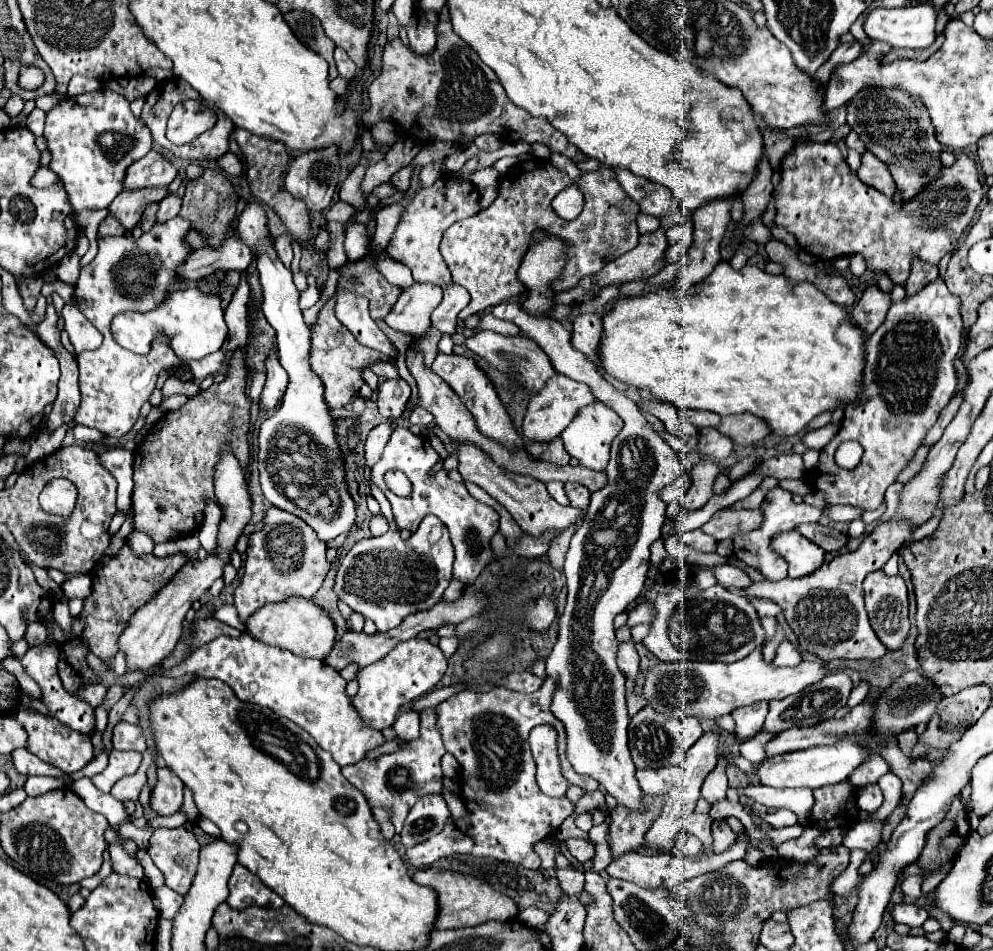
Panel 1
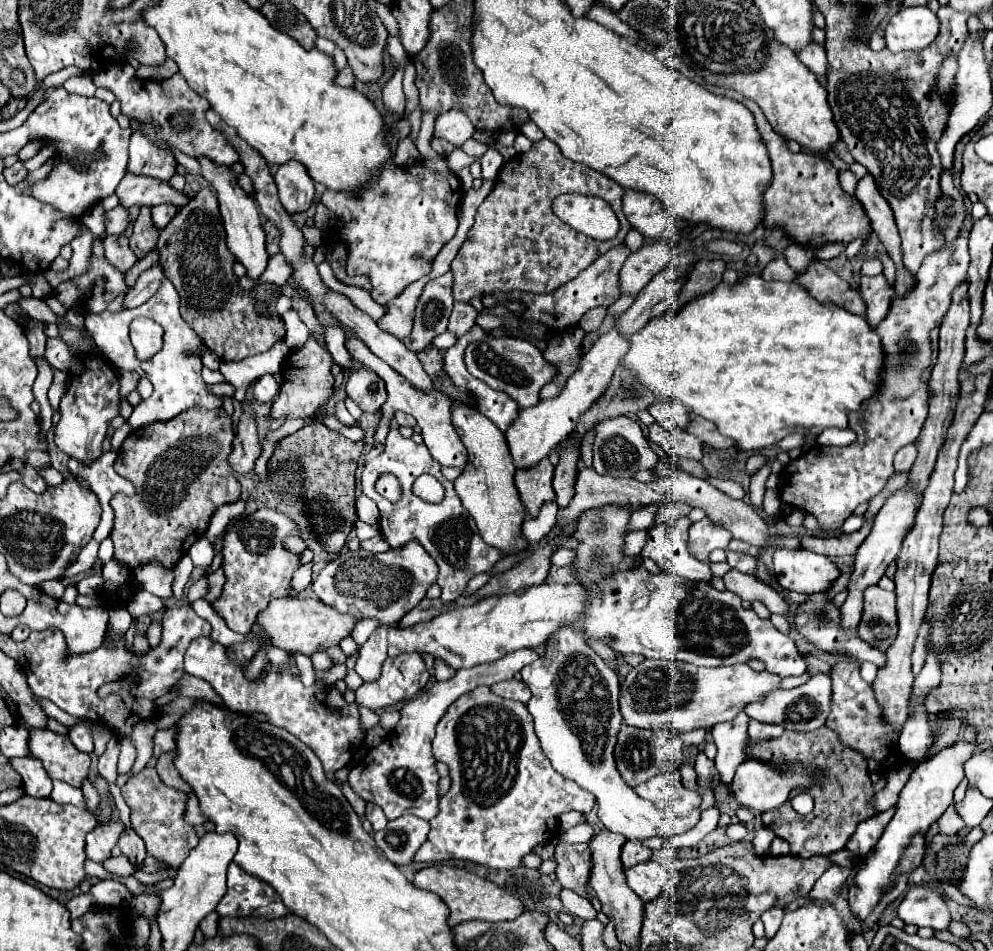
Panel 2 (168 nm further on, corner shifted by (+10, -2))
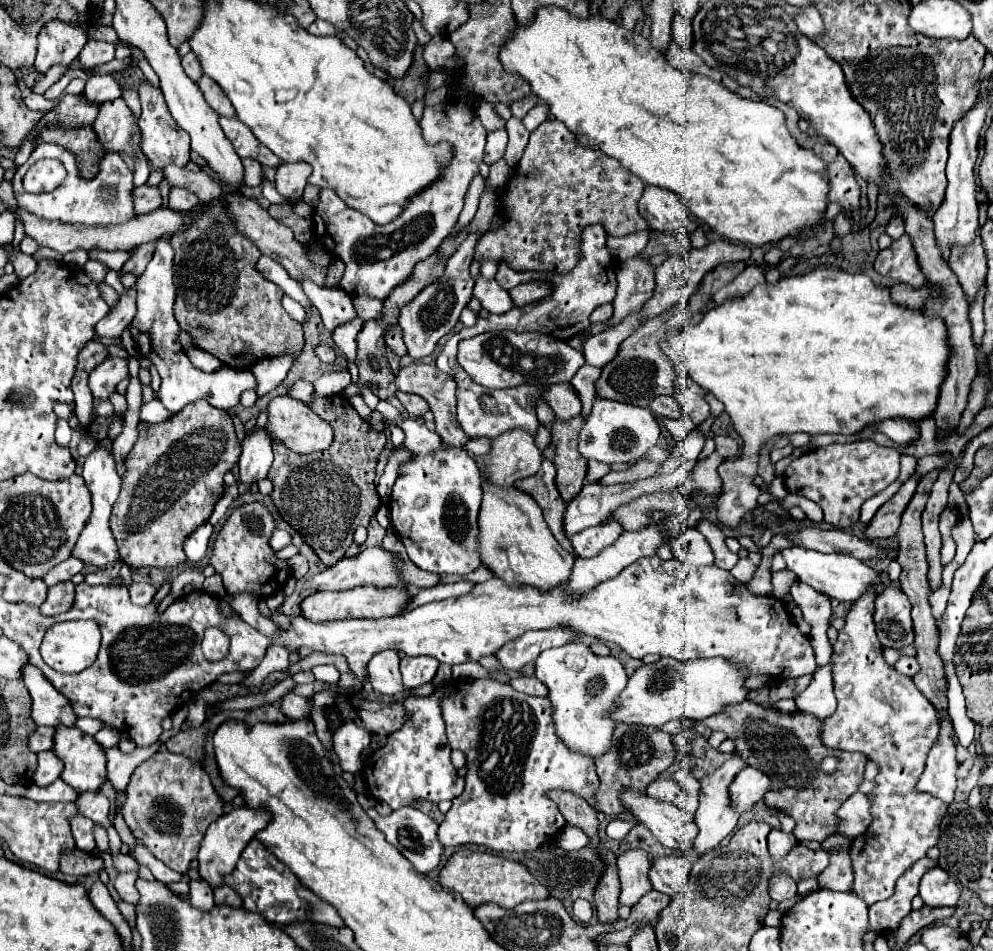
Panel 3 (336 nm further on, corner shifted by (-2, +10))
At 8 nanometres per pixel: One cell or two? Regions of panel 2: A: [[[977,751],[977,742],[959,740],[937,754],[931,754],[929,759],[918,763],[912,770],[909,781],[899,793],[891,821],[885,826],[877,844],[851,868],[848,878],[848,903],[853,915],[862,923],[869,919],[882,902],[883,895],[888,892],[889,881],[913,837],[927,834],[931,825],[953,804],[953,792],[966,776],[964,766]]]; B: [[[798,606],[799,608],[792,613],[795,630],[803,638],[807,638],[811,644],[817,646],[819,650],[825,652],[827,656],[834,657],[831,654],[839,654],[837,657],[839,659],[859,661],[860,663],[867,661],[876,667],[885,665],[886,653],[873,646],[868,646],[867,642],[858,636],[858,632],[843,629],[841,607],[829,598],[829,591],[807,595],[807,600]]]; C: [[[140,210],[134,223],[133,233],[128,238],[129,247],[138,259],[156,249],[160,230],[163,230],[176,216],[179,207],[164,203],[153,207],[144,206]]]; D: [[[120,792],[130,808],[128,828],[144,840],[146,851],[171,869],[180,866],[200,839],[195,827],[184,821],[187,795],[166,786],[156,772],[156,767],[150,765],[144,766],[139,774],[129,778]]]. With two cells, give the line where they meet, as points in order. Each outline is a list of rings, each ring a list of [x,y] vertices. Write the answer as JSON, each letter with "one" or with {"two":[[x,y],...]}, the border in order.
{"A":"one","B":"one","C":{"two":[[151,207],[150,218],[159,230]]},"D":"one"}

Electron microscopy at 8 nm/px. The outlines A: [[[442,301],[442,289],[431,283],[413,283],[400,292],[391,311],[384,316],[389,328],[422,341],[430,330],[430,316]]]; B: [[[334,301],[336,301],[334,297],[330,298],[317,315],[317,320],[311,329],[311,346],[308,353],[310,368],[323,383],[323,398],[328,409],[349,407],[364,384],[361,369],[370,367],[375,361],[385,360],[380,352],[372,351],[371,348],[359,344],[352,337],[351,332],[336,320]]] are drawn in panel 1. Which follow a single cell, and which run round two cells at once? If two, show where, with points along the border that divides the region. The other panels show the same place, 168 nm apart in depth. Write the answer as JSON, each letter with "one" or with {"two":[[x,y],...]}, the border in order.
{"A":"one","B":"one"}

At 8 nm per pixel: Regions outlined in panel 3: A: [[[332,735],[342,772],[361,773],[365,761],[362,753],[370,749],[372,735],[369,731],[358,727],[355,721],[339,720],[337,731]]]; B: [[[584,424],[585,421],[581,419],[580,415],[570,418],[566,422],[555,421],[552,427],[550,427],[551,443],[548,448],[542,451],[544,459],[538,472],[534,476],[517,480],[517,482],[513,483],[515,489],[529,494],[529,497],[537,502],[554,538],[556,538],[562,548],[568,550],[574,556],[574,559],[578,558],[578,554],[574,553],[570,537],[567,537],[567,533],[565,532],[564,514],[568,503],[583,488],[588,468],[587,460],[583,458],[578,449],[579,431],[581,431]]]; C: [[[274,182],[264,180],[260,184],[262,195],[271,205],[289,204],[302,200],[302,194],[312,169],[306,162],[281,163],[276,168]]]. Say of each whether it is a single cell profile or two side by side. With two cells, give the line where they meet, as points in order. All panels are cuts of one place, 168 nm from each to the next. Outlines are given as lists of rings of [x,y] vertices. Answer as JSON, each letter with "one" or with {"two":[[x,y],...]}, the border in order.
{"A":"one","B":{"two":[[544,459],[548,459],[554,466],[556,490],[567,503]]},"C":{"two":[[274,182],[274,188],[290,202]]}}

